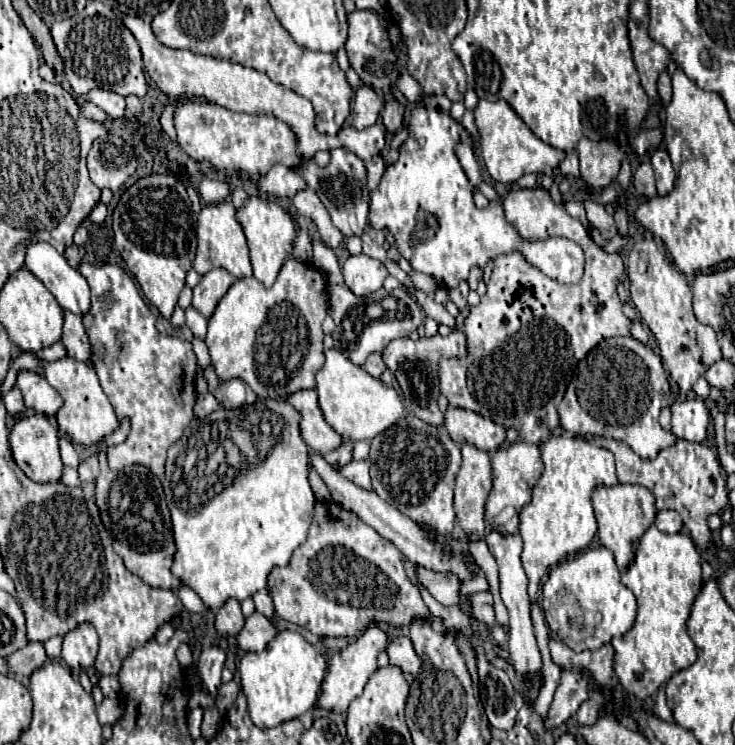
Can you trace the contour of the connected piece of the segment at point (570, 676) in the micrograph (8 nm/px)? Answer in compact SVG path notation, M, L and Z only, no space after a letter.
M563 670L561 682L555 690L553 704L545 722L545 728L557 728L563 722L567 722L577 708L589 698L587 694L589 688L589 674L587 672L573 672L573 670Z

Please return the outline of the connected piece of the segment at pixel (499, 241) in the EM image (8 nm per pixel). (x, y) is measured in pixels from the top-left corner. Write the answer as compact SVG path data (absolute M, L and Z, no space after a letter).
M423 104L413 106L411 118L409 118L409 138L399 148L399 160L391 166L387 166L381 184L377 190L371 192L371 206L369 206L369 222L375 228L389 228L391 236L395 238L397 252L413 266L413 270L423 272L437 280L437 284L445 284L447 290L457 288L459 282L469 278L469 272L473 266L485 268L491 256L501 256L505 252L517 252L521 254L531 266L541 270L545 276L561 282L561 284L575 284L583 276L583 250L579 244L567 238L547 238L547 240L523 240L519 232L515 232L513 224L507 224L507 218L503 216L503 196L499 194L497 200L489 202L487 208L479 210L473 202L473 186L469 184L457 156L455 156L455 144L459 142L461 134L467 134L467 130L453 120L447 112L437 108L425 108Z

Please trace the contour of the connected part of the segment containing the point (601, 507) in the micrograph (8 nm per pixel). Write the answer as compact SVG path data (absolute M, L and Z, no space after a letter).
M617 484L611 488L601 486L593 492L593 508L599 524L599 540L615 554L619 570L625 572L635 556L635 544L641 540L643 532L647 532L647 528L655 522L655 496L651 496L651 490L639 488L639 484Z

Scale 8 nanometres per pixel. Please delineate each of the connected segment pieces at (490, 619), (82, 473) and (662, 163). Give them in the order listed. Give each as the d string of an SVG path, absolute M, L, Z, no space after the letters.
M477 592L467 596L473 616L481 622L485 622L487 626L491 626L495 622L495 612L493 612L493 596L491 592Z
M89 456L89 458L85 458L85 460L79 464L77 472L79 472L79 478L81 478L83 484L93 484L95 478L97 478L97 474L99 474L97 456Z
M657 148L651 156L651 164L657 178L657 196L667 196L675 182L675 172L673 172L669 154L663 148Z

